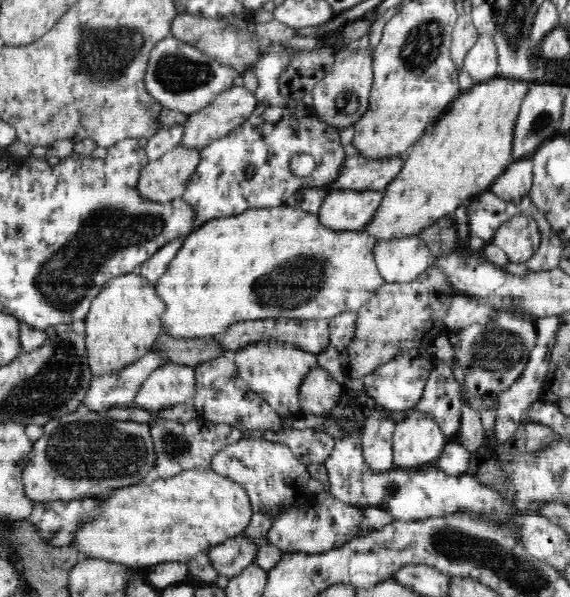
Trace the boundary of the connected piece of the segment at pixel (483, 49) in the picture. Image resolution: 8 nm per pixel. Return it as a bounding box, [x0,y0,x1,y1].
[464,35,498,84]

